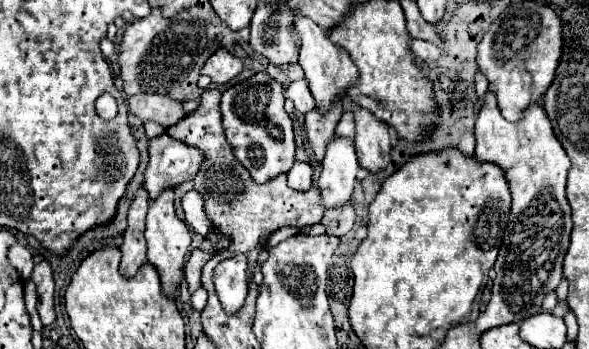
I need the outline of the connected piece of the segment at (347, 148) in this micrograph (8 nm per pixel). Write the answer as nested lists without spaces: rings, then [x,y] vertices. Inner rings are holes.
[[[334,136],[324,152],[322,174],[318,186],[322,190],[322,204],[326,208],[342,206],[350,200],[358,172],[358,158],[350,138]]]

